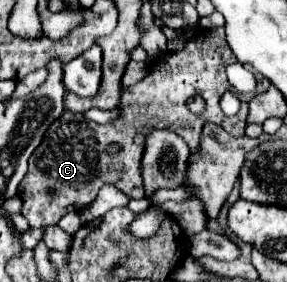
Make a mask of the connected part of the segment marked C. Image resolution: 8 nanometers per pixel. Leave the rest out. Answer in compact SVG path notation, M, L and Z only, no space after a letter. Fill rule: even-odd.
M218 27L218 29L202 29L198 31L198 35L190 37L186 47L178 53L164 53L160 55L154 63L150 63L150 73L148 77L144 77L140 83L124 89L122 93L122 113L120 113L120 119L116 119L114 123L110 125L98 125L94 121L88 121L84 115L74 115L70 111L64 111L60 119L56 119L42 143L38 145L38 149L30 155L30 161L28 161L28 173L26 177L22 179L20 187L18 187L18 197L22 199L22 215L28 219L30 225L54 225L60 221L60 217L64 217L66 213L70 211L80 211L82 207L86 207L88 203L92 203L98 195L98 189L104 185L104 183L112 183L116 185L120 191L128 193L130 197L134 199L142 199L144 197L144 185L142 185L142 175L140 175L140 159L142 159L142 145L146 141L146 133L154 127L170 127L174 129L180 137L184 137L184 141L188 143L188 147L192 151L198 151L198 143L200 143L200 133L202 133L202 125L206 121L206 117L212 117L212 121L216 125L224 125L226 131L230 131L232 135L242 135L244 133L244 121L238 119L238 117L226 117L220 109L220 97L226 93L226 91L232 91L238 98L242 98L242 95L246 95L246 99L252 97L252 93L240 93L228 83L226 79L226 65L230 63L236 63L238 59L234 57L232 49L228 47L226 43L226 35L224 35L224 27ZM200 95L206 103L206 109L204 113L200 115L194 115L188 111L186 103L188 99ZM110 143L116 143L118 145L118 153L116 155L110 155L106 151L106 147Z

